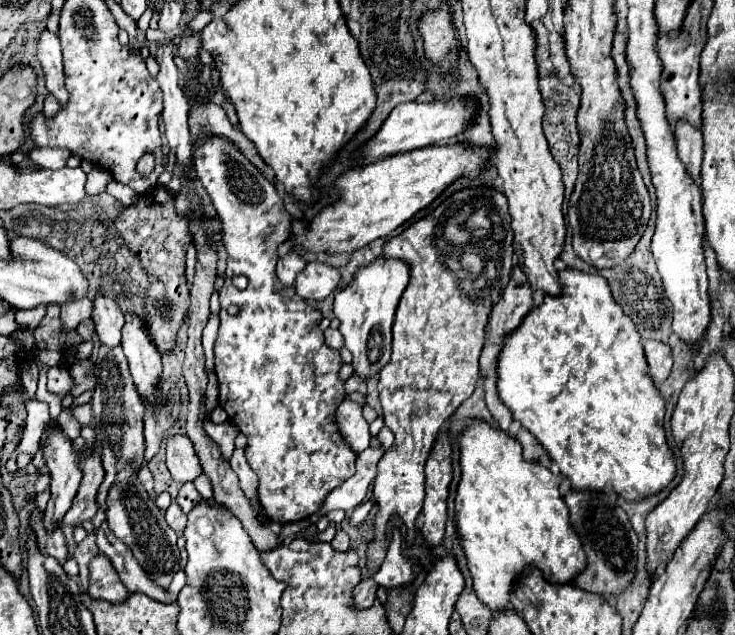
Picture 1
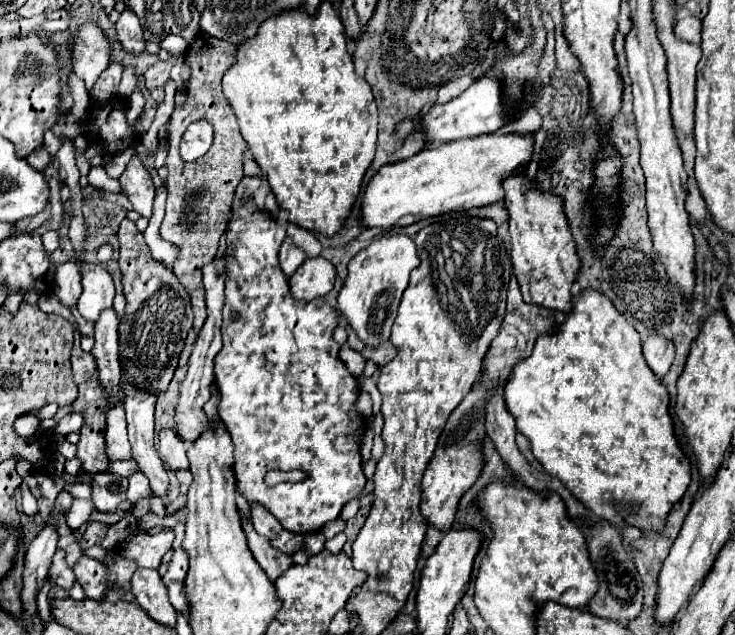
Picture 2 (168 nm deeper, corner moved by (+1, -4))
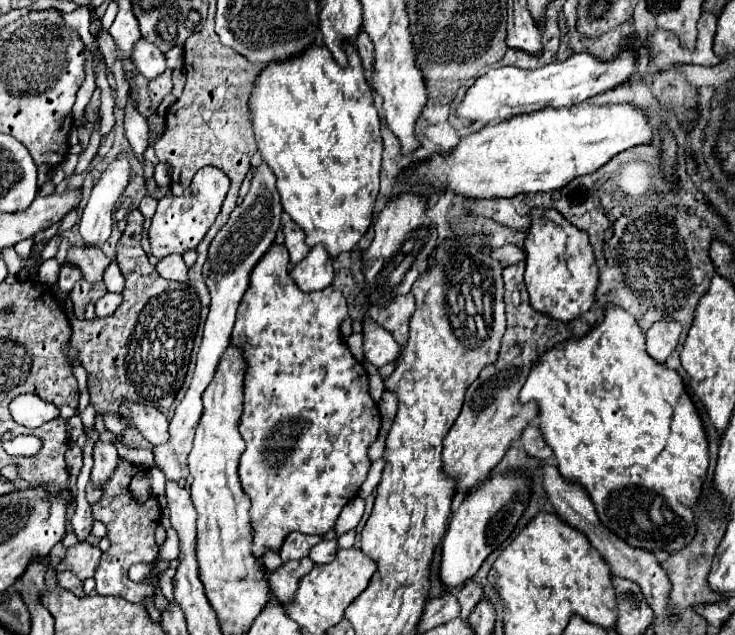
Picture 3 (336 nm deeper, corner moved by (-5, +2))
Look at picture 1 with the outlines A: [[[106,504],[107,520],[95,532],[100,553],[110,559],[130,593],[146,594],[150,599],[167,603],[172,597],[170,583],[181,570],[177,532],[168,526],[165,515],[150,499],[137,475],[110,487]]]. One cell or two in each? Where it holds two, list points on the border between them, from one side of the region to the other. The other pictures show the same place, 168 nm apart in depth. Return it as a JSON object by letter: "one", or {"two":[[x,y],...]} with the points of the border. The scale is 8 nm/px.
{"A":{"two":[[107,520],[109,529],[126,546],[143,571],[165,591],[165,597],[168,600]]}}

